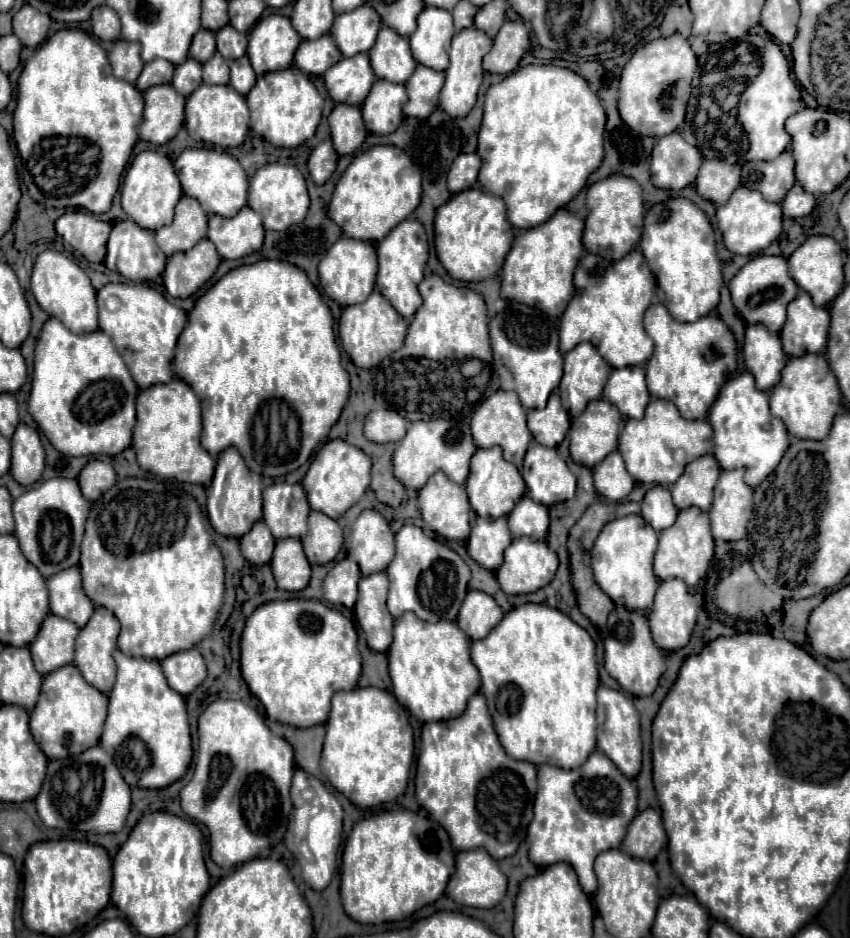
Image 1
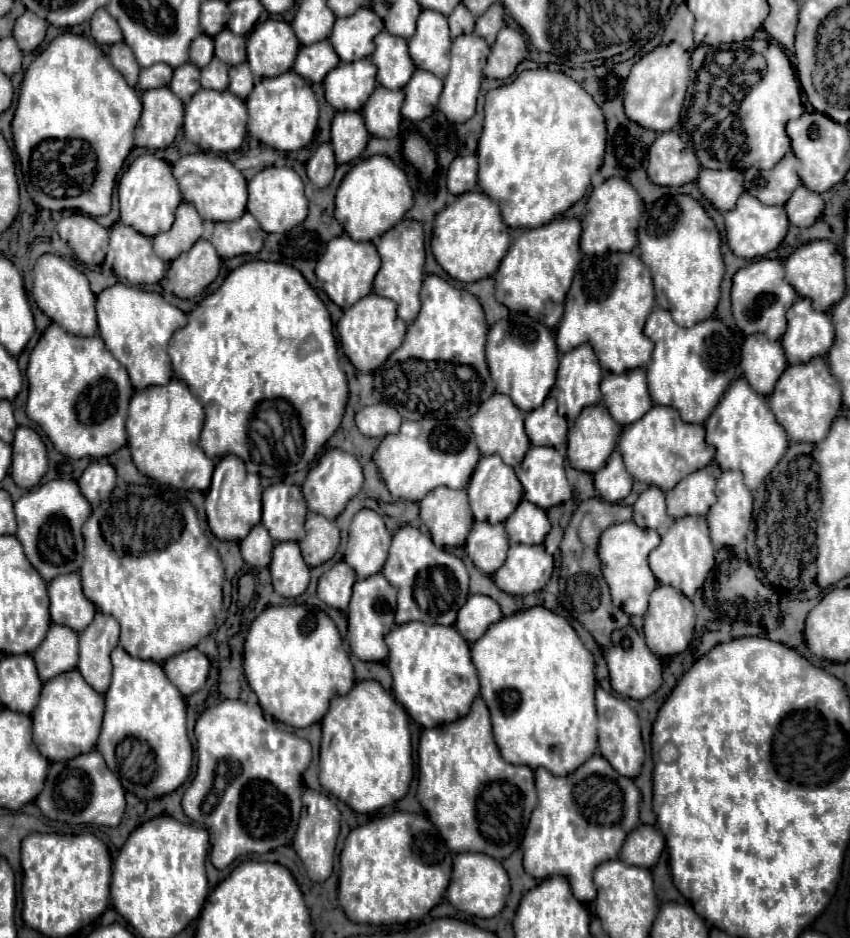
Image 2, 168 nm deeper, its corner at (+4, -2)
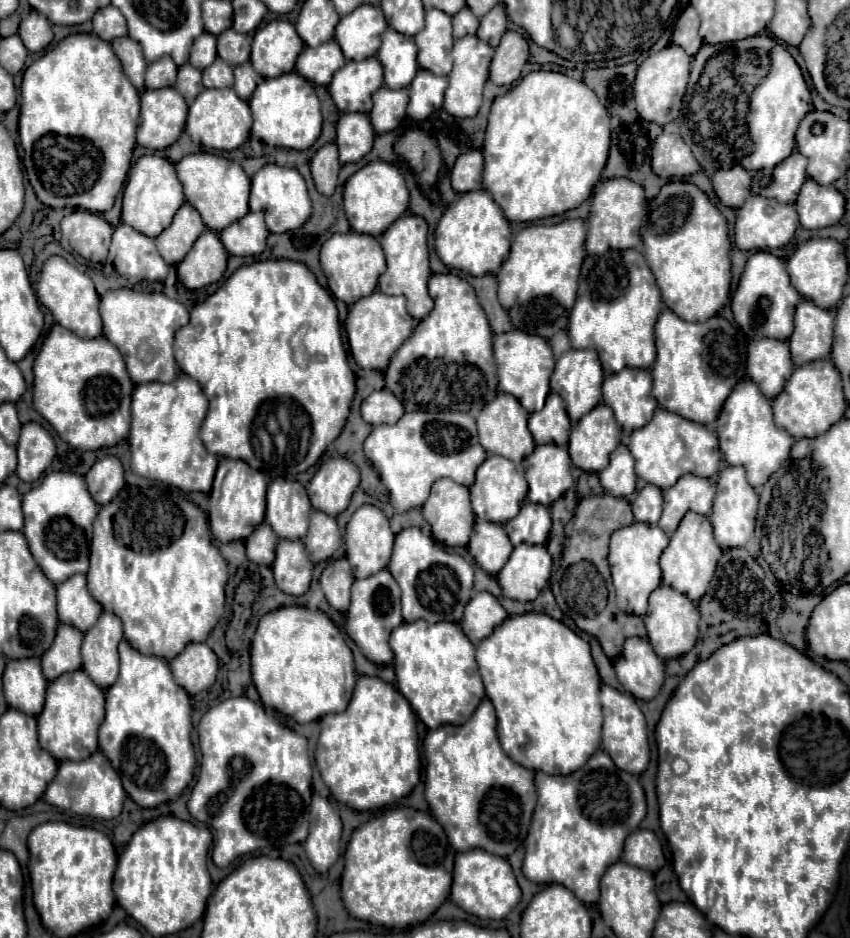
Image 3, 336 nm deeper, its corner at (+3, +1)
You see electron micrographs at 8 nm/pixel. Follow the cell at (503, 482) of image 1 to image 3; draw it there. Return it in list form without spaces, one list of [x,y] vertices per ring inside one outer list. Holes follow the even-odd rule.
[[[488,456],[476,472],[476,482],[470,486],[472,510],[478,520],[490,520],[490,522],[504,524],[506,520],[512,520],[520,512],[526,492],[528,492],[526,478],[514,466],[514,462],[506,460],[504,456]]]

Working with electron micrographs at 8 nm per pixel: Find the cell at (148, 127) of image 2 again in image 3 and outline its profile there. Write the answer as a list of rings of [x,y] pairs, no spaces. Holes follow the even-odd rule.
[[[176,88],[144,90],[140,94],[142,110],[136,142],[150,150],[168,148],[184,130],[188,104],[178,96]]]

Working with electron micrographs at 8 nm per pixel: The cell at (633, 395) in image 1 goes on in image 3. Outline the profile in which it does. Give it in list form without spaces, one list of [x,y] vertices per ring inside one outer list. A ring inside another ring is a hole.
[[[624,368],[604,380],[602,392],[604,404],[614,410],[618,424],[628,432],[644,426],[658,406],[652,396],[650,370]]]

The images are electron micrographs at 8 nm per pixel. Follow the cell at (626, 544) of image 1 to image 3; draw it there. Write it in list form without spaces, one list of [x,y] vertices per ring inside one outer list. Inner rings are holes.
[[[634,522],[612,534],[608,562],[612,570],[614,588],[616,588],[616,604],[622,612],[638,614],[638,616],[646,612],[650,592],[662,584],[658,556],[662,554],[666,544],[668,544],[668,534],[662,528],[642,524],[642,522]]]

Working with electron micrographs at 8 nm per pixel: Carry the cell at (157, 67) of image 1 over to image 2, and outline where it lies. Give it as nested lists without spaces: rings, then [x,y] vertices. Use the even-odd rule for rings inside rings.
[[[155,63],[153,67],[147,67],[141,71],[137,89],[147,91],[147,89],[155,89],[155,87],[167,87],[171,77],[173,77],[173,69],[167,63]]]

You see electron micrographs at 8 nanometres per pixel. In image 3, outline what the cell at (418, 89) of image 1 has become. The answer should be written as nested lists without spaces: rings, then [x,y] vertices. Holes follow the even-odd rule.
[[[418,70],[416,78],[408,88],[410,94],[408,116],[414,120],[426,120],[434,110],[440,110],[446,84],[448,84],[446,76],[434,76],[428,70]]]

